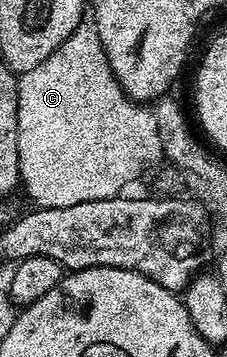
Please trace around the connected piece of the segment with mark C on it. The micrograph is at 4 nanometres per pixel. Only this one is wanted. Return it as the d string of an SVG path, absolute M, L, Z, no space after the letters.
M81 21L74 29L74 33L70 33L70 37L66 37L66 41L62 41L62 45L58 45L58 49L54 49L54 53L50 53L50 57L46 57L46 61L42 61L42 65L34 65L34 69L23 72L19 76L19 80L18 165L20 166L20 181L22 191L25 191L33 199L33 204L36 207L65 207L66 205L82 205L82 201L102 201L103 199L117 198L123 192L120 190L127 183L134 182L151 163L156 163L159 160L161 162L165 158L153 108L141 105L122 89L122 85L116 80L110 69L110 61L106 57L106 49L95 22Z

